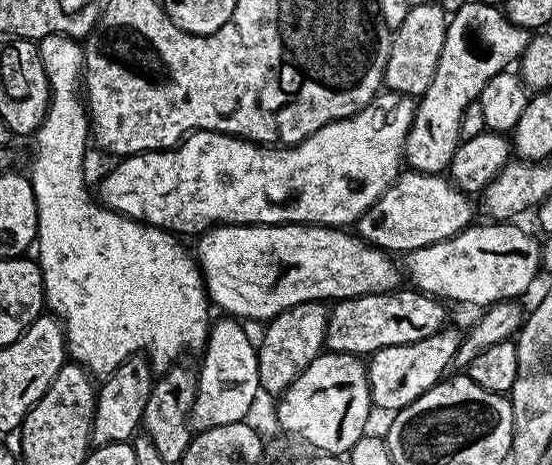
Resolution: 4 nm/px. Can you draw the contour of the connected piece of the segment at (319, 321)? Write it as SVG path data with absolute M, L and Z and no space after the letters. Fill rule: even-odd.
M321 301L297 303L297 307L289 307L281 311L276 317L266 322L263 338L258 338L257 375L259 387L264 394L275 393L282 395L284 391L324 352L327 339L327 314L328 306Z

